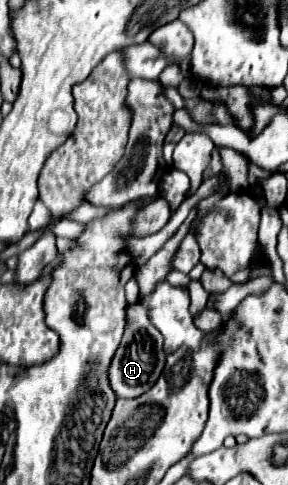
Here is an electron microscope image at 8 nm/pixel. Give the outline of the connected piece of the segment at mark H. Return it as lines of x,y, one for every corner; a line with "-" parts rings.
136,303
130,305
126,311
126,331
122,335
122,343
118,345
118,351
114,353
114,359
110,361
110,387
118,397
138,397
144,391
148,391
156,379
160,377
164,369
164,351
162,351
162,335
160,331
150,323
148,311
144,305

